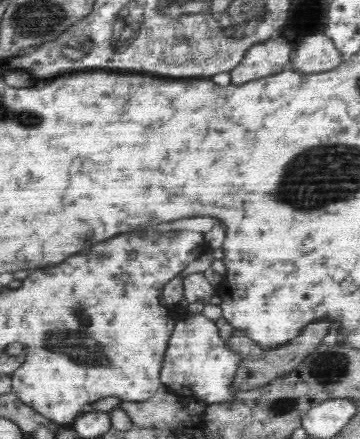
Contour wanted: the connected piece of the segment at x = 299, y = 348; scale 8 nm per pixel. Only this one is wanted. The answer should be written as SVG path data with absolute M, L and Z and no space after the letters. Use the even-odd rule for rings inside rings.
M330 320L312 323L296 339L292 339L290 343L270 349L264 349L261 345L258 347L256 342L248 339L247 333L244 333L242 329L235 329L232 338L228 341L228 347L231 347L232 351L242 353L240 367L236 371L235 389L238 389L238 391L256 389L262 385L268 385L268 383L278 378L284 378L322 344L322 340L331 332L332 327L333 323Z

